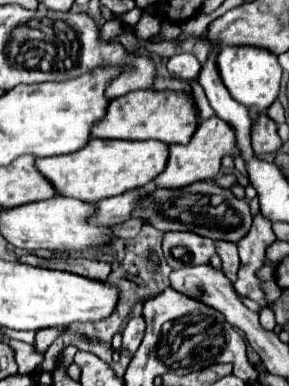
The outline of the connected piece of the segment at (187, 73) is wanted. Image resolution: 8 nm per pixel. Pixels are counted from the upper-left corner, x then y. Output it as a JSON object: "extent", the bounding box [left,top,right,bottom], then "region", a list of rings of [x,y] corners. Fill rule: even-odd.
{"extent":[168,54,202,80],"region":[[[176,54],[168,62],[168,70],[178,80],[196,80],[202,70],[202,64],[194,54]]]}

